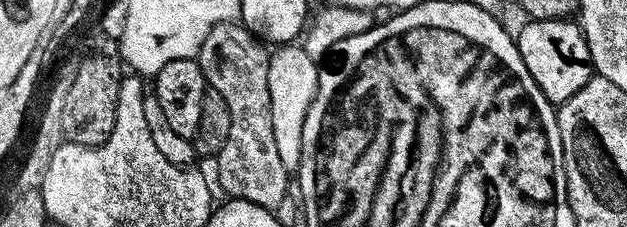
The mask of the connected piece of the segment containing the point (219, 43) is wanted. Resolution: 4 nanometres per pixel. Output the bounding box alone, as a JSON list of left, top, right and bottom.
[198,22,290,210]

